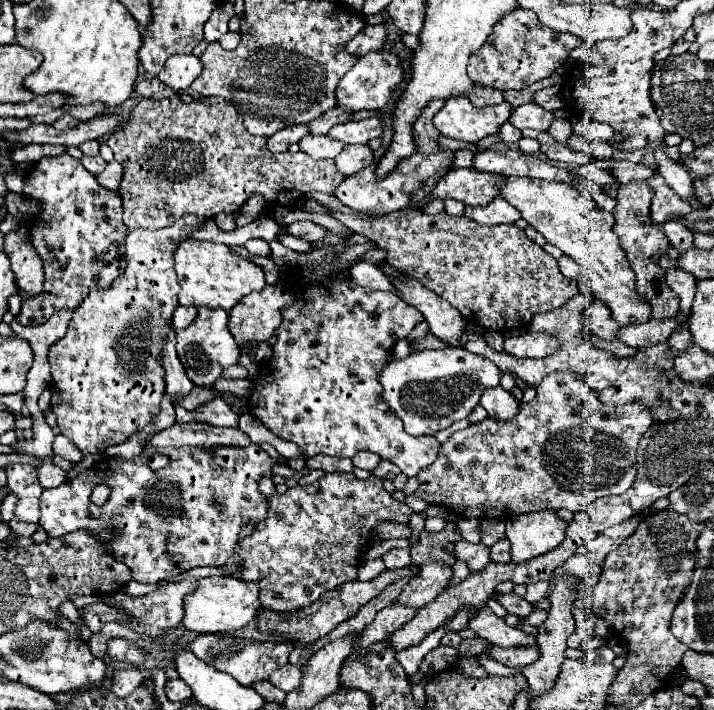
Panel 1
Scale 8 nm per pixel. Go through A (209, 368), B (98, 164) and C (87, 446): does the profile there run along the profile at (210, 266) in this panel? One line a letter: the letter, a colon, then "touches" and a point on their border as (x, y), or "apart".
A: touches (214, 307)
B: apart
C: touches (176, 272)

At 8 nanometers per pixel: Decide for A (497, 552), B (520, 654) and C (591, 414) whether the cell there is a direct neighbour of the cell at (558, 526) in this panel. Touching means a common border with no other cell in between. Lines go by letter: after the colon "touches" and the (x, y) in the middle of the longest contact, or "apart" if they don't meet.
A: touches (509, 547)
B: apart
C: touches (530, 512)

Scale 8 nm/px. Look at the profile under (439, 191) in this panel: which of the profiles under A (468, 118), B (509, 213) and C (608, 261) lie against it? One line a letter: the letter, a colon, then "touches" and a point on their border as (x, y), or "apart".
A: apart
B: touches (482, 205)
C: touches (502, 186)

